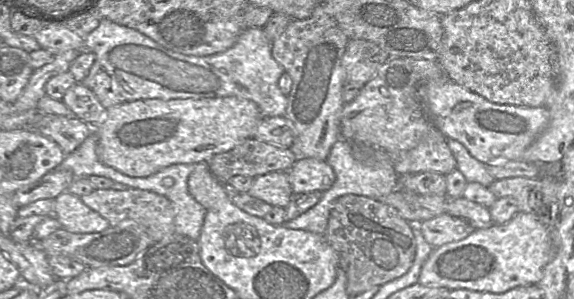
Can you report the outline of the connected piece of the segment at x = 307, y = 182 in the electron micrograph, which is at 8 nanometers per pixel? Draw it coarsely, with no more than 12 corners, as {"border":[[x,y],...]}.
{"border":[[297,160],[288,173],[294,194],[324,192],[336,180],[328,162]]}

